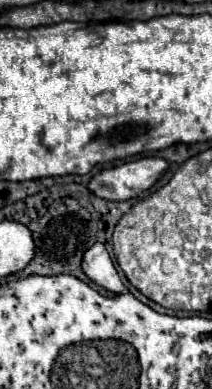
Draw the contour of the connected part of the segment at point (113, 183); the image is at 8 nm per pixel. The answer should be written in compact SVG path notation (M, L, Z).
M140 157L130 163L100 171L92 177L88 189L108 201L126 201L148 191L162 173L168 171L168 161L160 157Z

